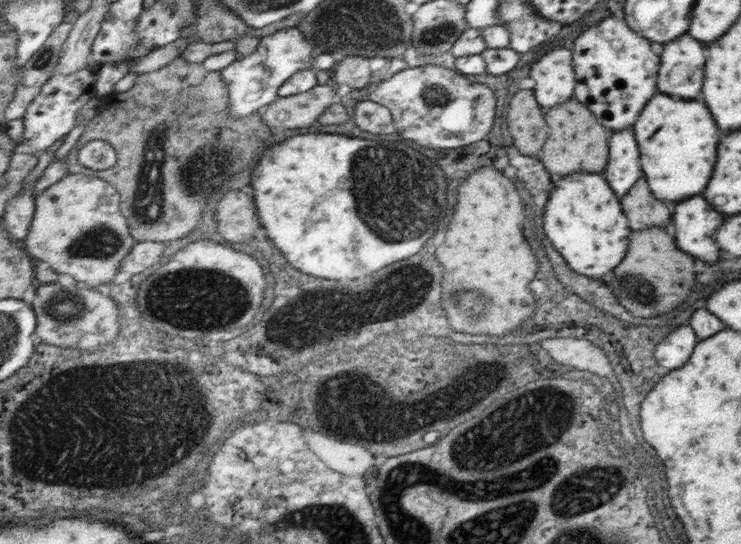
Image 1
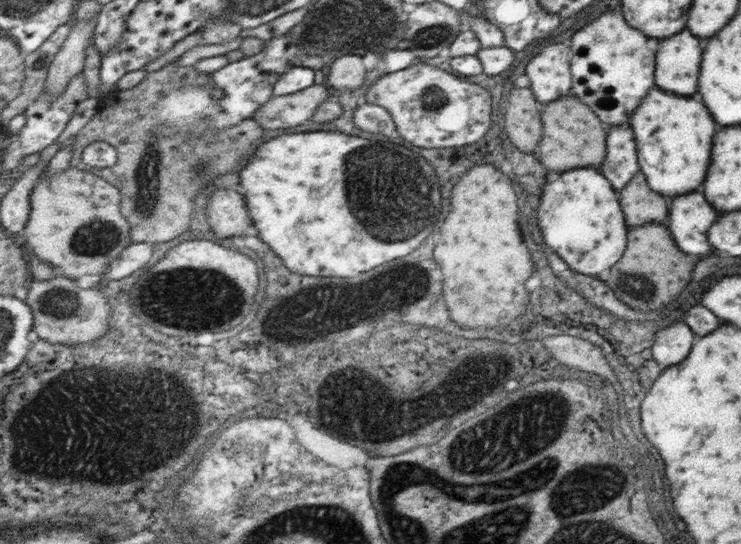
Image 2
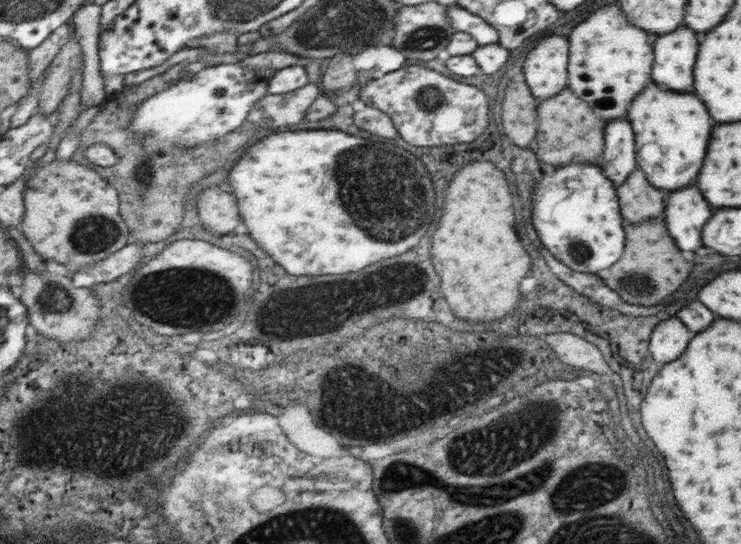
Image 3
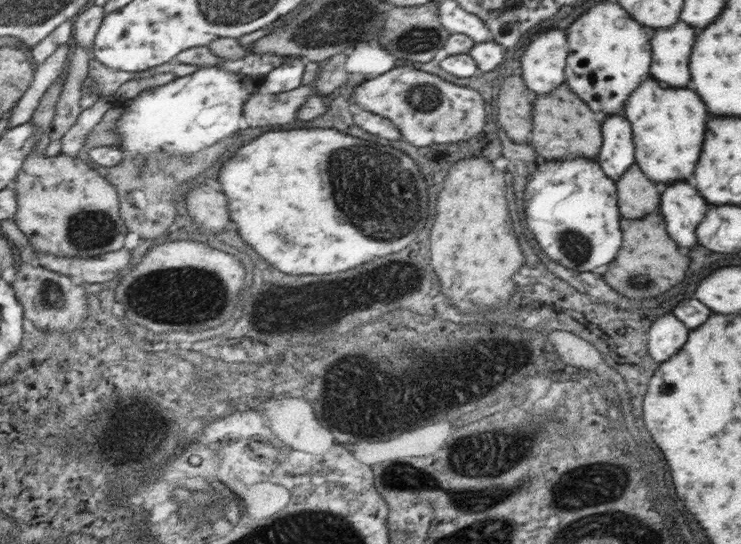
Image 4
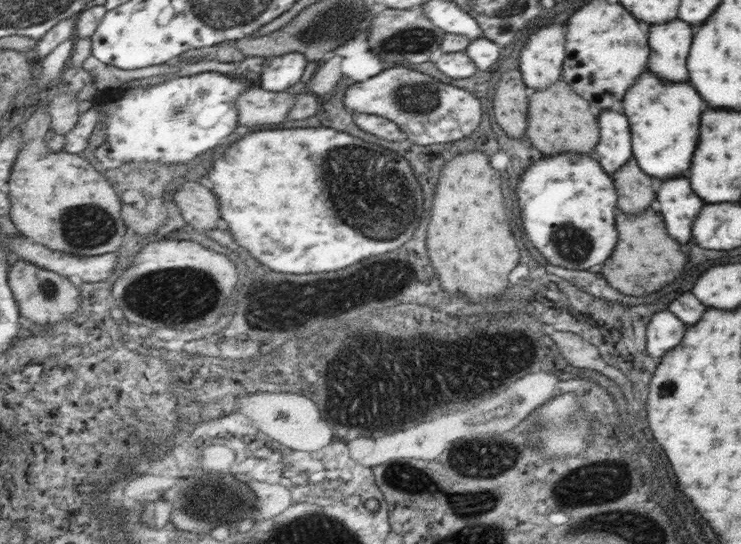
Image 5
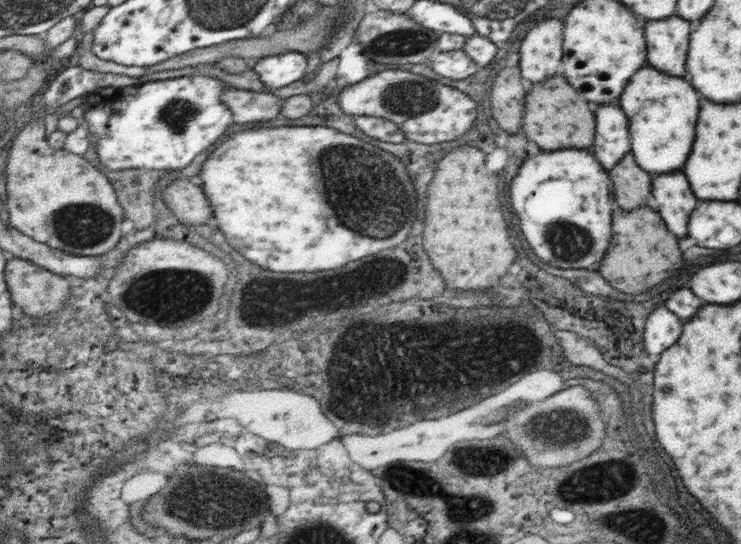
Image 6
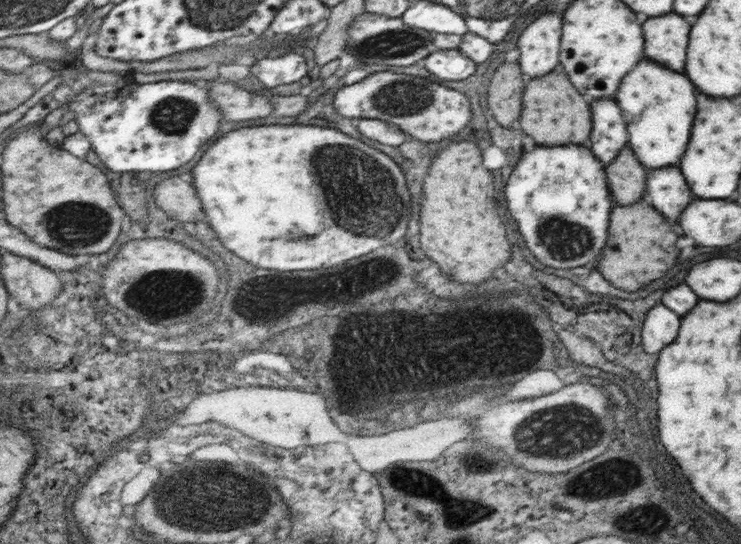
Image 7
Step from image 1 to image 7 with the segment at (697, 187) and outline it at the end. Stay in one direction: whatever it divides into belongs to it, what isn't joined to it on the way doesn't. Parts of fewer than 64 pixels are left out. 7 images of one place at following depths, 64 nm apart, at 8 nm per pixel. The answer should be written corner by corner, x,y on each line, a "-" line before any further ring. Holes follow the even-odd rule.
646,60
646,64
642,64
642,68
638,68
630,80
626,80
626,88
622,88
617,104
628,124
628,146
638,152
638,160
642,160
642,164
646,164
650,170
678,166
682,154
686,152
696,116
694,84
686,76

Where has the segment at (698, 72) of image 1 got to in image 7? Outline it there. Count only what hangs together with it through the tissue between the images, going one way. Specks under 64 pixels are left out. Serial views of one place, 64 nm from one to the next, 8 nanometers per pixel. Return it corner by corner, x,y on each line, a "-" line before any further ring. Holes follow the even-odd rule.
670,14
670,16
660,16
660,18
648,18
646,20
646,52
650,52
650,60
674,70
674,72
682,72
684,74
684,60
686,60
686,48
688,48
688,32
690,32
690,24
678,16
678,14

